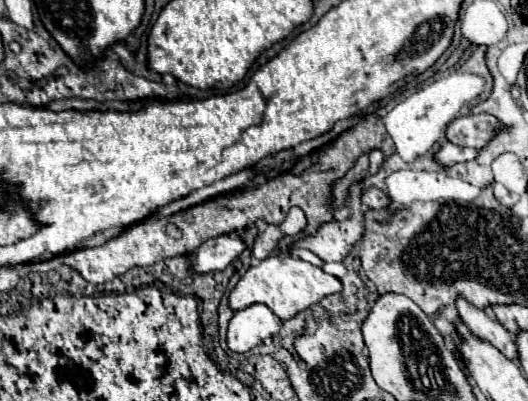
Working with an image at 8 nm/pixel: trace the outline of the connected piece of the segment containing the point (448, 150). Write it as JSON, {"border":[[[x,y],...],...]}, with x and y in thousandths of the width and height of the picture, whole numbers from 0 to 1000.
{"border":[[[841,357],[833,367],[833,377],[826,382],[826,401],[833,401],[837,411],[852,416],[860,406],[879,406],[879,401],[894,401],[905,392],[905,372],[890,372],[890,367],[871,367],[860,357]]]}

